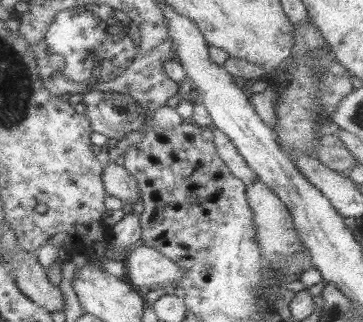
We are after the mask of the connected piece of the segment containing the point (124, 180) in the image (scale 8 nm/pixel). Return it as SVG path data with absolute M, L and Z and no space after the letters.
M111 163L102 171L102 181L107 195L120 199L123 204L135 203L140 197L137 181L126 171L126 168Z

